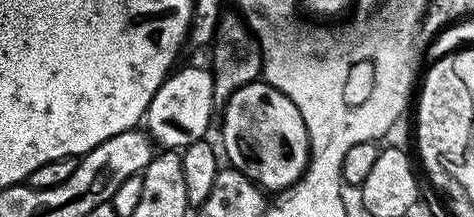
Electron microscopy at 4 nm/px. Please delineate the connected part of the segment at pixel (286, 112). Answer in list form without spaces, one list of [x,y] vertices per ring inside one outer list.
[[[258,79],[243,87],[235,95],[231,95],[224,102],[222,111],[219,113],[219,125],[221,121],[221,145],[223,157],[230,166],[238,169],[240,173],[254,185],[260,185],[266,191],[284,191],[294,185],[309,165],[309,136],[307,127],[303,123],[303,115],[299,115],[299,107],[287,99],[287,95],[278,93],[269,88],[264,80]]]

